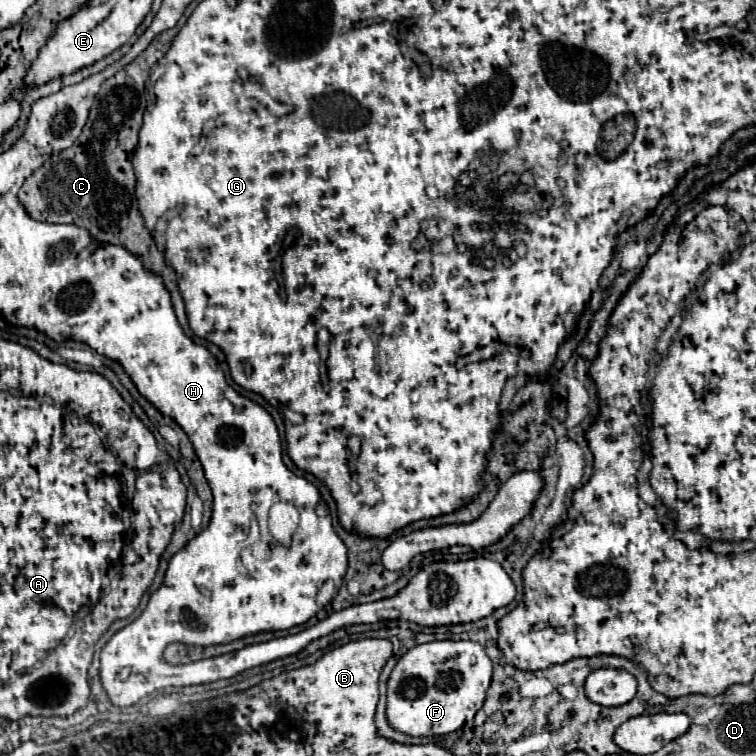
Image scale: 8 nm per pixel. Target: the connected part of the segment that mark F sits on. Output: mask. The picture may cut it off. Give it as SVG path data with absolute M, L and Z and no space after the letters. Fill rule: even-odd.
M432 641L402 655L388 679L386 717L396 731L412 737L446 735L474 719L492 683L492 661L474 641Z

